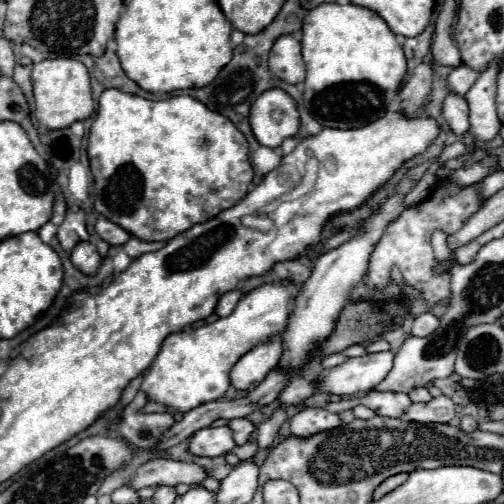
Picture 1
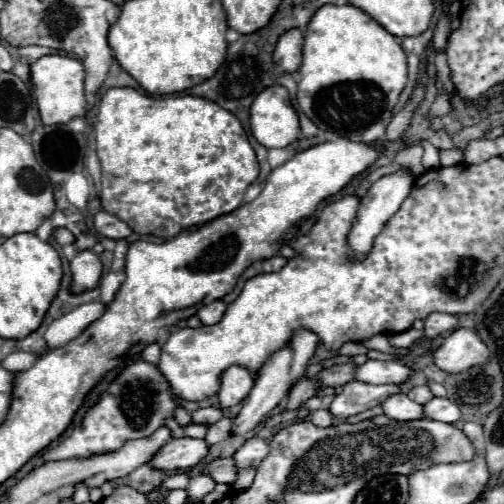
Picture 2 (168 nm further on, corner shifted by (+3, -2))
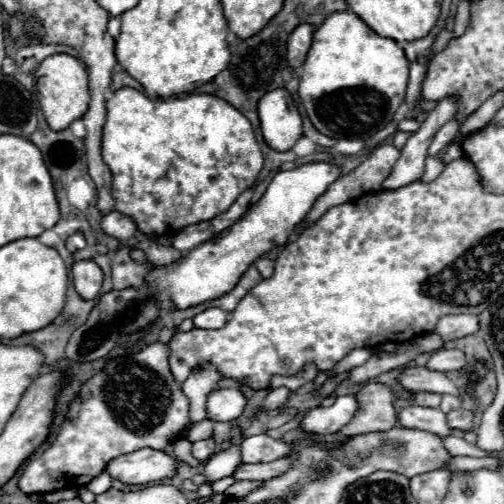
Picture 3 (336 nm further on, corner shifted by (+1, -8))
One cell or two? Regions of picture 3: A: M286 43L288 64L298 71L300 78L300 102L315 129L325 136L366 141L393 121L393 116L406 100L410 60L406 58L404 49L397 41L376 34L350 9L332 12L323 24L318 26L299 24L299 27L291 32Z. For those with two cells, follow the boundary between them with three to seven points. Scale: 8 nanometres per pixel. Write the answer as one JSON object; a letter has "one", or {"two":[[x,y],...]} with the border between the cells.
{"A":{"two":[[317,26],[313,30],[310,48],[298,71]]}}

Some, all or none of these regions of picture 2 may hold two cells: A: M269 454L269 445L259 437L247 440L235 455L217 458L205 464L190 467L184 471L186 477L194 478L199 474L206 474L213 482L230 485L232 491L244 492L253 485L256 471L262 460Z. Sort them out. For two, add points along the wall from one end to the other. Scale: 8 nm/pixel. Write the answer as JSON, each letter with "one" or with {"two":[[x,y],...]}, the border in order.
{"A":{"two":[[232,458],[235,464],[235,476],[229,484]]}}

